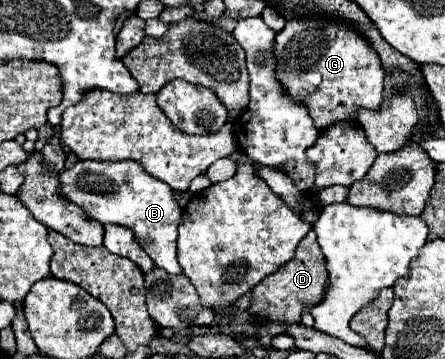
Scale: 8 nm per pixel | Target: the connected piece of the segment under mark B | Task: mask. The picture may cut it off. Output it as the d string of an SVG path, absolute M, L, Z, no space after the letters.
M76 162L60 174L62 194L78 204L90 218L102 224L126 226L140 240L140 246L152 262L170 274L180 274L182 268L176 258L178 226L182 222L182 208L176 202L176 192L144 172L136 162Z

